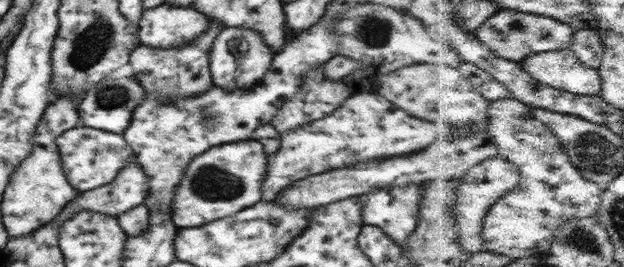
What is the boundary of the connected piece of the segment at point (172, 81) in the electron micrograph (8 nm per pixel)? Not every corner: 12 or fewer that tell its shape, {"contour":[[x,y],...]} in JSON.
{"contour":[[213,21],[191,44],[169,50],[140,44],[128,63],[162,102],[213,85],[209,48]]}

